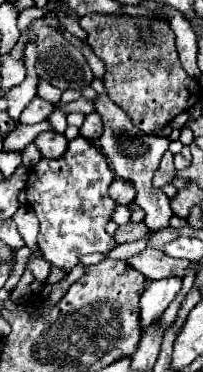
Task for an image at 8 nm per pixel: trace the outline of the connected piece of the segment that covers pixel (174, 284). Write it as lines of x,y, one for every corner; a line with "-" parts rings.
162,278
148,284
144,294
140,296
140,324
148,328
154,320
162,316
168,304
176,298
182,288
182,278

